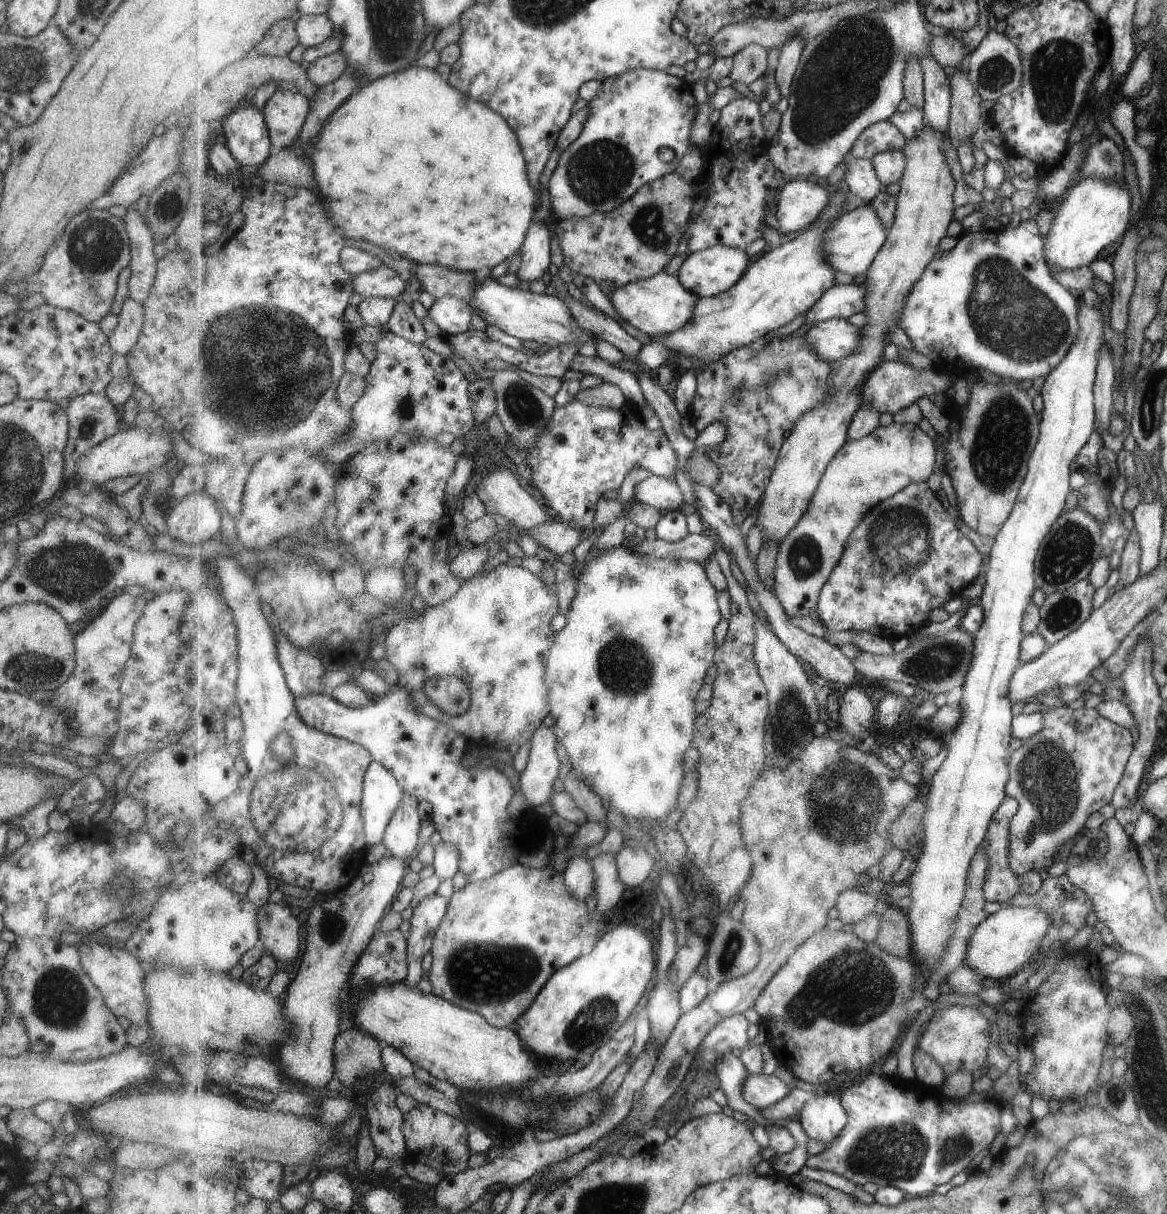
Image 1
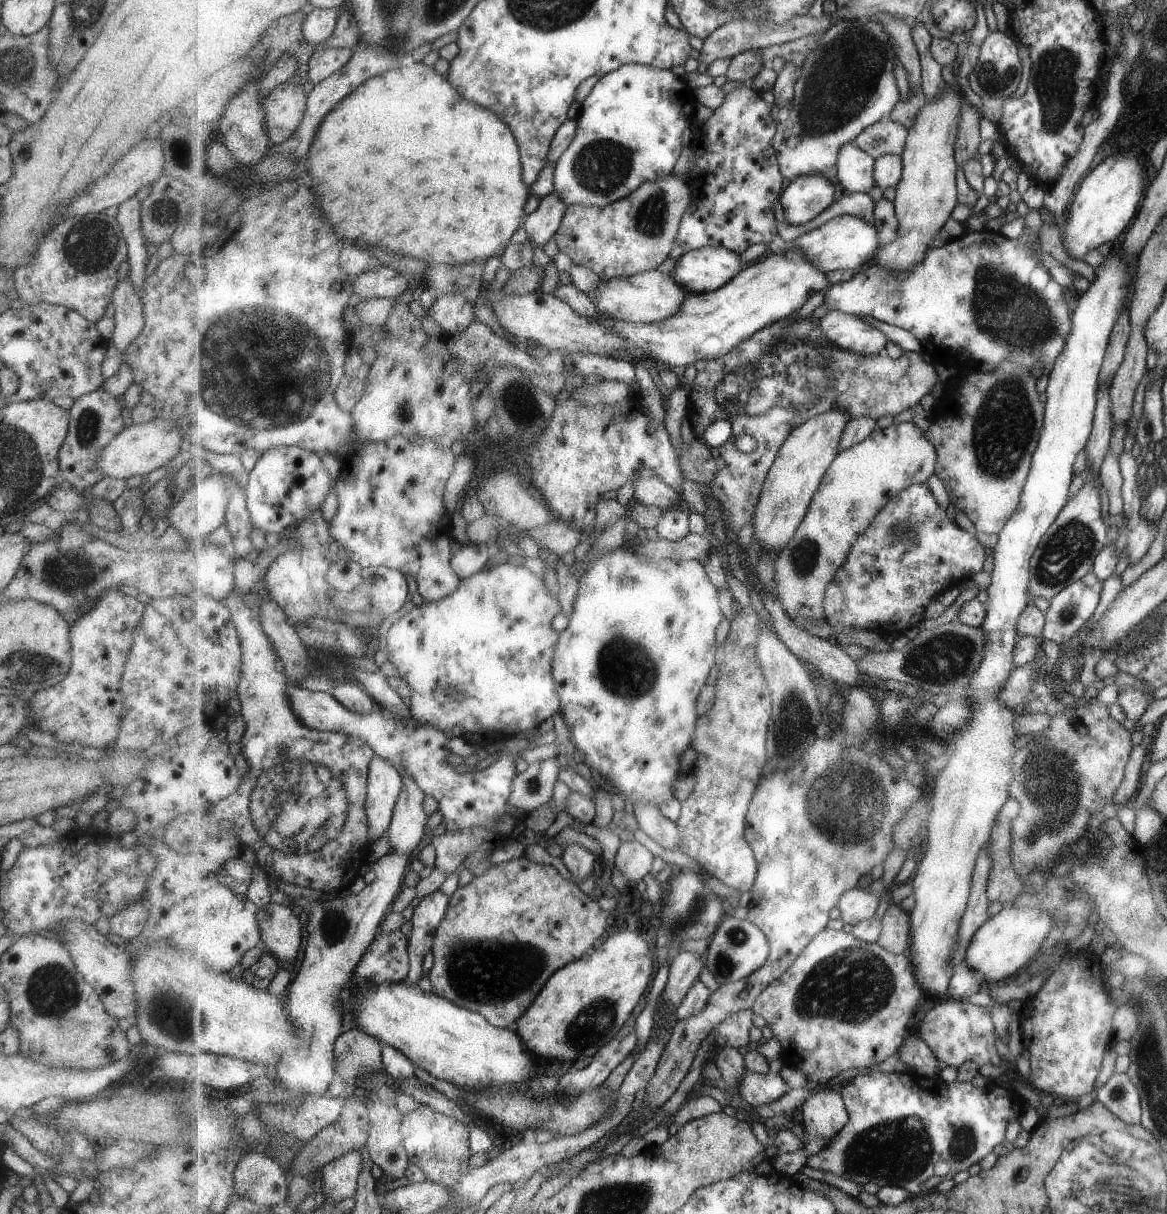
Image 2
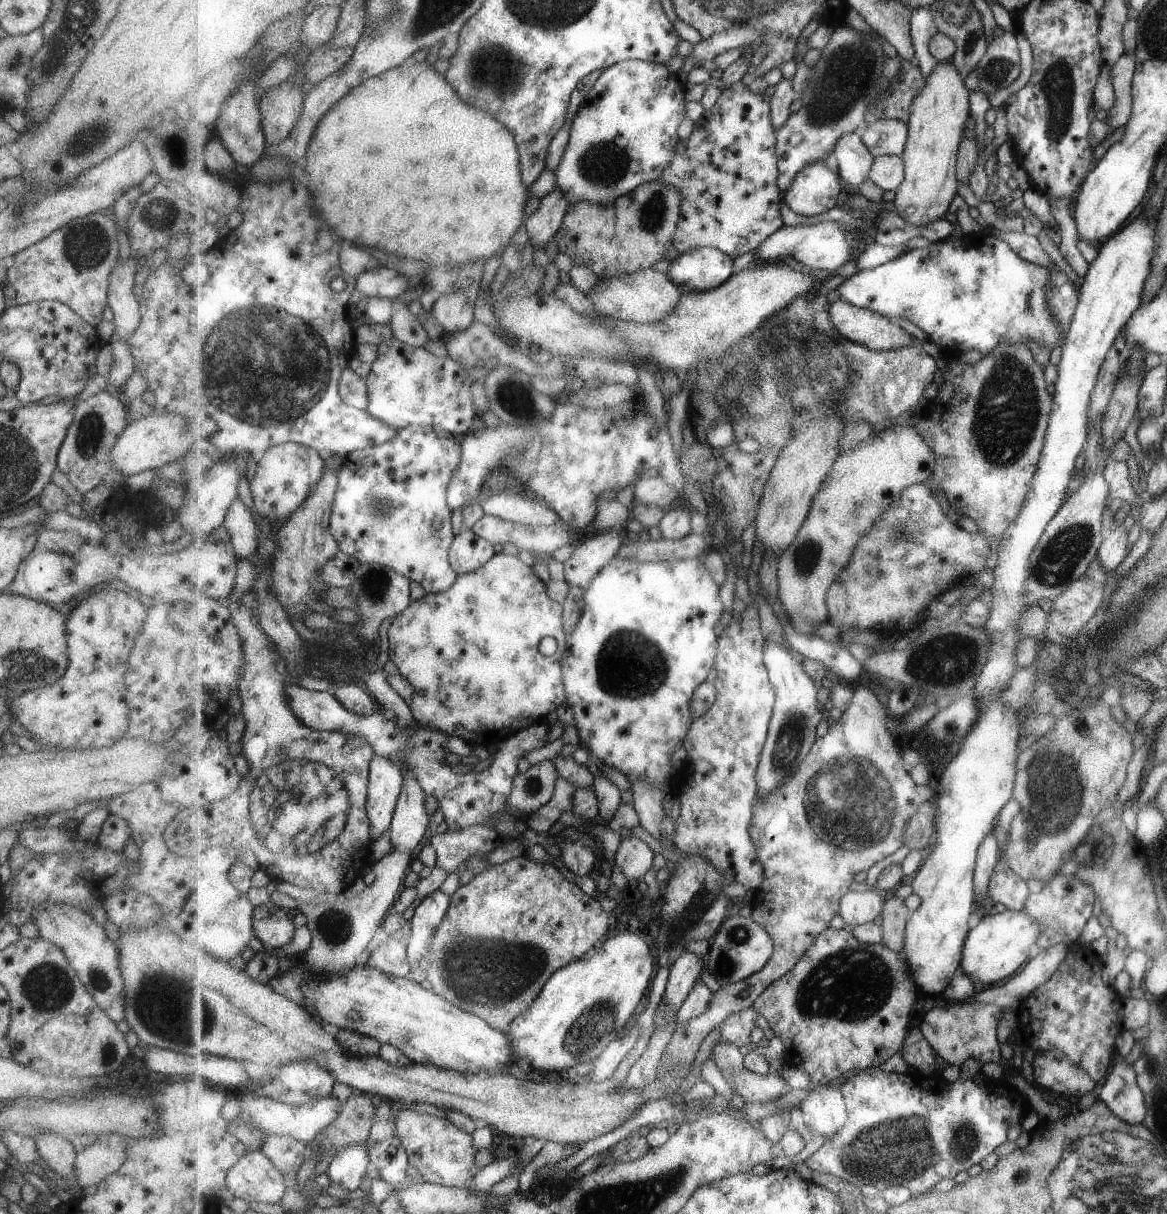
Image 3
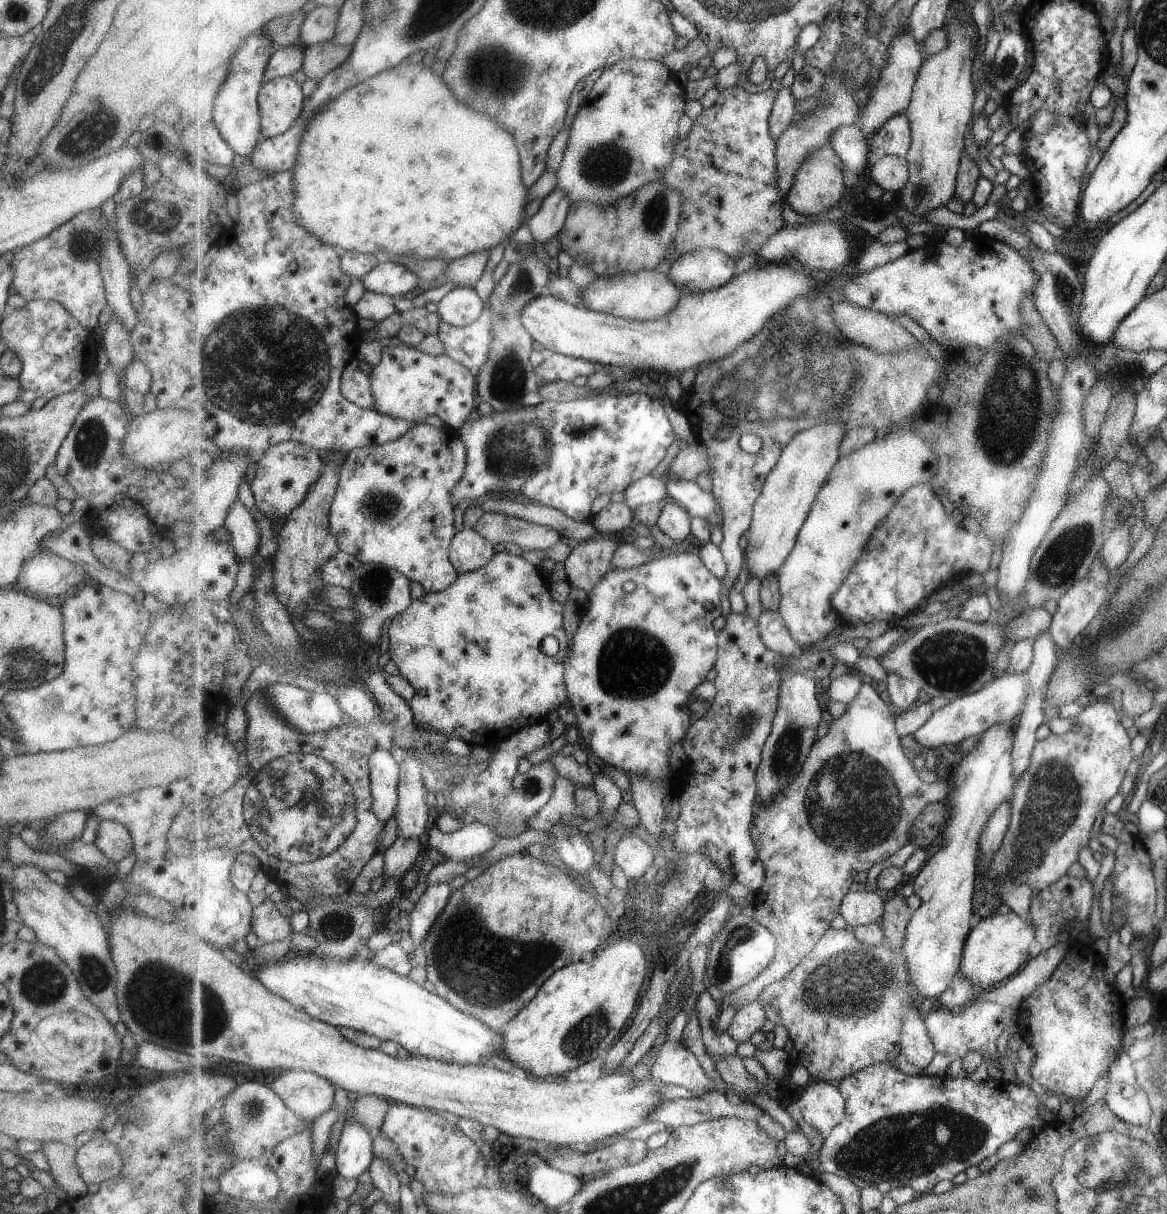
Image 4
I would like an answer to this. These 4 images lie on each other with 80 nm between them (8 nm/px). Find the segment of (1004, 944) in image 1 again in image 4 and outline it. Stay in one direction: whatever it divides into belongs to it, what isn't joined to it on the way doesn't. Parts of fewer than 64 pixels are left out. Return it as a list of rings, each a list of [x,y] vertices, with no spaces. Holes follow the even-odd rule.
[[[1012,911],[980,918],[974,922],[973,931],[969,934],[961,968],[956,976],[971,980],[977,989],[990,989],[1007,979],[1009,974],[1013,974],[1027,960],[1027,946],[1031,940],[1033,926],[1029,924],[1029,920],[1019,918]]]

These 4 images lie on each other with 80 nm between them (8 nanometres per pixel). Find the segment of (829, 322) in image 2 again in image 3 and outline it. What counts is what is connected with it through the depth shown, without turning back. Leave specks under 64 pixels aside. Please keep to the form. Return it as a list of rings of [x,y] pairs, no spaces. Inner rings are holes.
[[[836,301],[829,308],[829,315],[843,339],[869,350],[891,351],[913,345],[914,338],[901,326],[871,310],[861,310],[847,302]]]

